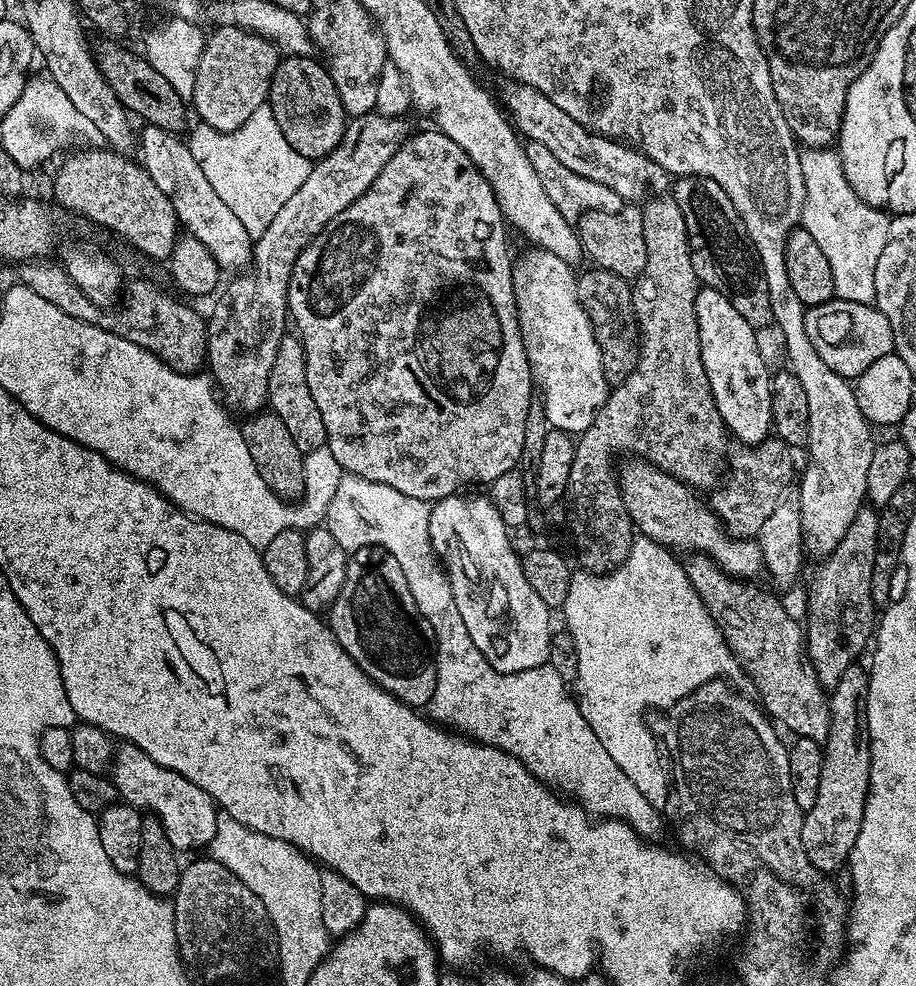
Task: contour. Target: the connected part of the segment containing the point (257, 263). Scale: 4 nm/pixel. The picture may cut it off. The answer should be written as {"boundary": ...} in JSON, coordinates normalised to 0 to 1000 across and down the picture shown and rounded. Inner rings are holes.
{"boundary":[[[409,112],[398,116],[398,118],[390,118],[379,123],[376,139],[370,148],[364,152],[359,158],[353,158],[349,162],[342,165],[338,176],[334,181],[334,185],[330,185],[330,189],[325,189],[325,194],[312,205],[312,209],[308,209],[308,213],[303,213],[303,217],[299,217],[299,225],[295,225],[295,229],[290,229],[290,233],[286,238],[278,240],[277,253],[275,256],[275,267],[270,274],[263,275],[259,284],[253,284],[249,288],[249,293],[240,300],[240,305],[231,312],[231,320],[226,322],[227,333],[227,352],[225,362],[225,373],[229,378],[230,384],[238,390],[239,397],[242,399],[242,406],[250,415],[257,416],[259,414],[262,418],[267,420],[279,420],[285,417],[294,409],[293,407],[293,384],[295,377],[299,375],[299,363],[303,359],[303,351],[308,347],[308,343],[312,340],[312,333],[310,333],[310,325],[312,329],[312,322],[314,320],[314,287],[319,281],[321,270],[325,266],[325,262],[330,258],[330,254],[334,254],[334,249],[344,243],[350,233],[355,231],[365,221],[369,221],[369,217],[373,217],[373,213],[378,213],[378,209],[382,209],[395,197],[400,197],[400,193],[408,185],[408,181],[413,181],[413,176],[417,176],[417,172],[421,168],[421,164],[426,164],[426,160],[430,160],[430,156],[441,147],[441,143],[448,137],[445,131],[447,123],[441,120],[433,120],[430,118],[419,118]]]}

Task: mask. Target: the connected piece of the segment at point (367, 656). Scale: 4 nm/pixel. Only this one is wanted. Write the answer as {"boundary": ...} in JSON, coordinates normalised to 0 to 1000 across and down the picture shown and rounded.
{"boundary":[[[409,554],[383,561],[373,598],[356,629],[373,659],[417,700],[455,720],[474,708],[478,692],[474,639],[461,627],[448,590],[443,590],[443,582],[439,582],[430,562]]]}

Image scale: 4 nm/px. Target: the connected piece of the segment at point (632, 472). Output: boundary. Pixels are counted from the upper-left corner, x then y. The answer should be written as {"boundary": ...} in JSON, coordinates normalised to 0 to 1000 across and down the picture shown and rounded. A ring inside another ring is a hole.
{"boundary":[[[686,465],[676,472],[675,486],[679,507],[688,521],[693,539],[700,544],[718,550],[723,555],[746,562],[763,562],[781,568],[784,575],[798,584],[818,590],[835,579],[832,558],[821,546],[805,546],[790,537],[790,531],[777,518],[761,496],[740,485],[727,481],[707,467]]]}

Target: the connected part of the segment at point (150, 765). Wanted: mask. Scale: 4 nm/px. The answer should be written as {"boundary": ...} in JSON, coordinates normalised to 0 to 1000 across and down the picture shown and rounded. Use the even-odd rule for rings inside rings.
{"boundary":[[[132,754],[122,769],[120,790],[134,814],[174,830],[177,842],[181,842],[186,850],[186,858],[190,858],[193,865],[214,866],[217,860],[226,861],[230,857],[241,825],[229,805],[225,805],[221,797],[212,797],[207,789],[199,789],[190,781],[172,777],[172,773],[168,773],[164,765],[151,761],[151,757]]]}

